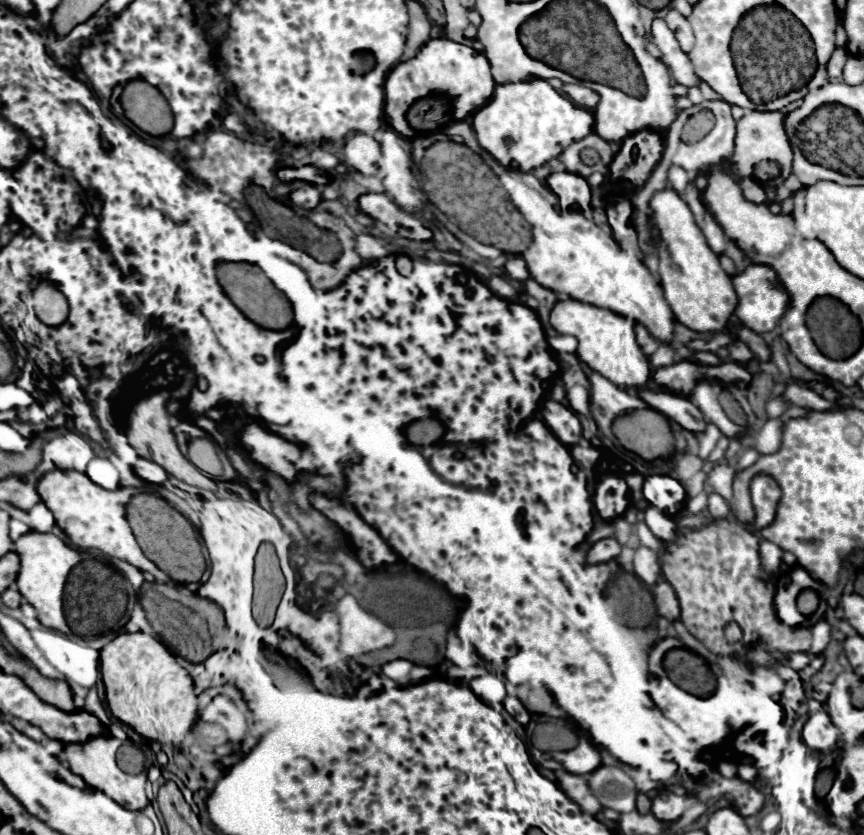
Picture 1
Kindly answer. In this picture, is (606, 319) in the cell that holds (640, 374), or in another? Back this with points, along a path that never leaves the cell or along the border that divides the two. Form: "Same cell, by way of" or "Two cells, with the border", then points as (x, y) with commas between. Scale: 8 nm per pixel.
Same cell, by way of (627, 329)

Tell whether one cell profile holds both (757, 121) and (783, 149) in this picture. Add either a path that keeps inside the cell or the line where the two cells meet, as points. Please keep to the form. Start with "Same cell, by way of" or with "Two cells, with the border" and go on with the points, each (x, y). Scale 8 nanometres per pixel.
Same cell, by way of (767, 136)

